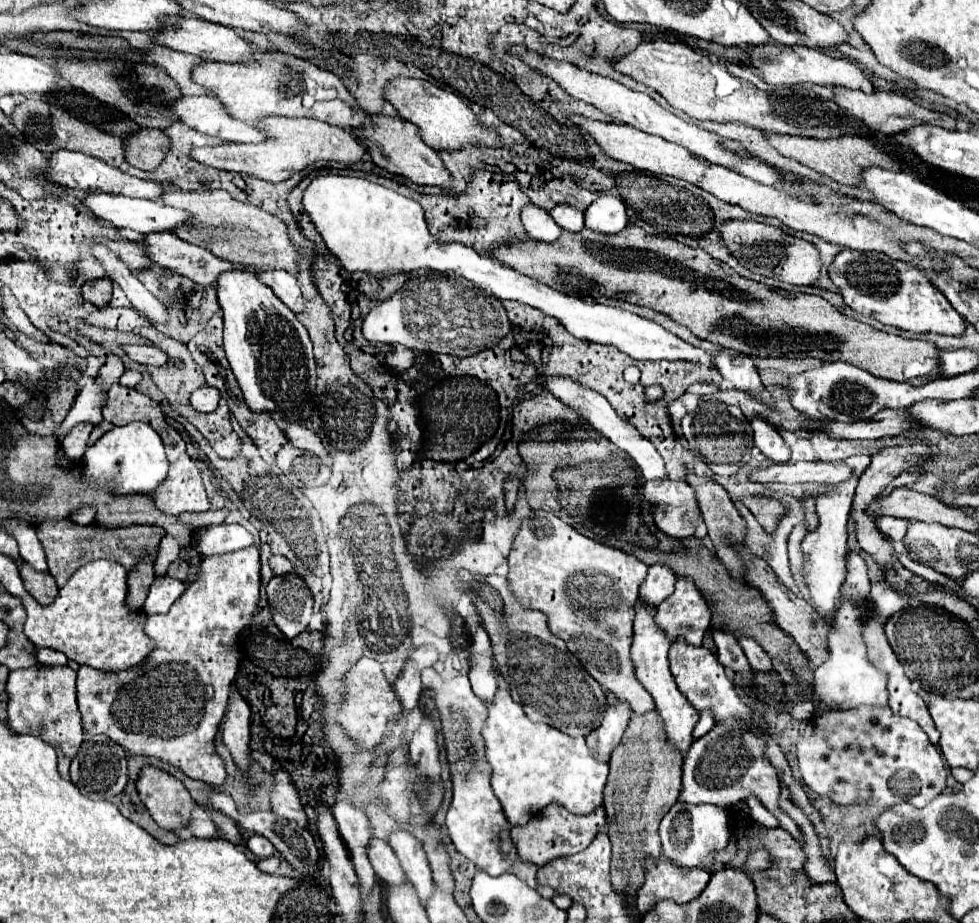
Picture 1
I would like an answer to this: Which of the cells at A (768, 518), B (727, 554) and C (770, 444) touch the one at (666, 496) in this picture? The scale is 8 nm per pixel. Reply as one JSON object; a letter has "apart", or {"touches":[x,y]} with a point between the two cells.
{"A":"apart","B":{"touches":[695,498]},"C":"apart"}

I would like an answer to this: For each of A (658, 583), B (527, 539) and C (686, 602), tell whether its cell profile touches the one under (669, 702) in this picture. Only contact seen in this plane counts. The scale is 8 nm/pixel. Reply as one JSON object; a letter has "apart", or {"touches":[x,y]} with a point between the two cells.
{"A":{"touches":[644,606]},"B":{"touches":[632,662]},"C":{"touches":[660,628]}}

